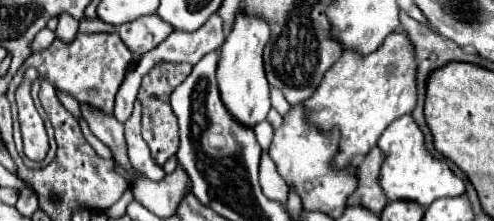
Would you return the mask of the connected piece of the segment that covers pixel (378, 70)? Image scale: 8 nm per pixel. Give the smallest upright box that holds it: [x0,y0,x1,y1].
[303,28,417,168]

